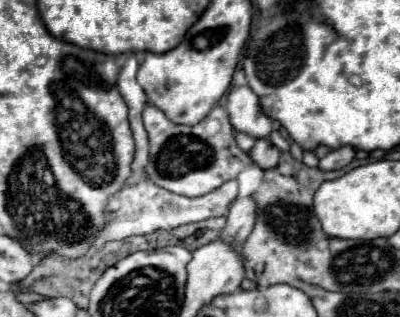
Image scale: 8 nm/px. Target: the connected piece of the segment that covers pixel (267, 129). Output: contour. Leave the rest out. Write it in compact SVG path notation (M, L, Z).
M233 87L227 97L231 125L251 137L269 137L273 131L271 119L263 113L259 97L249 87Z

